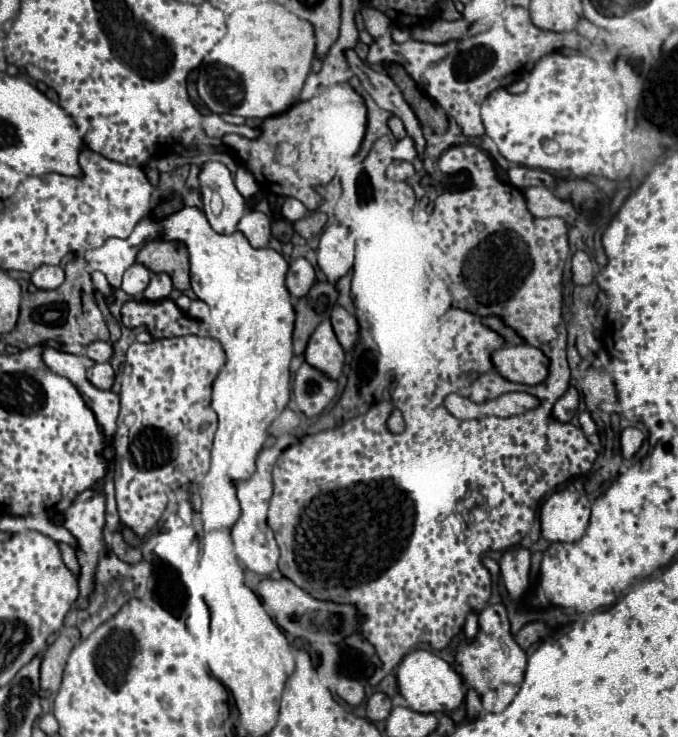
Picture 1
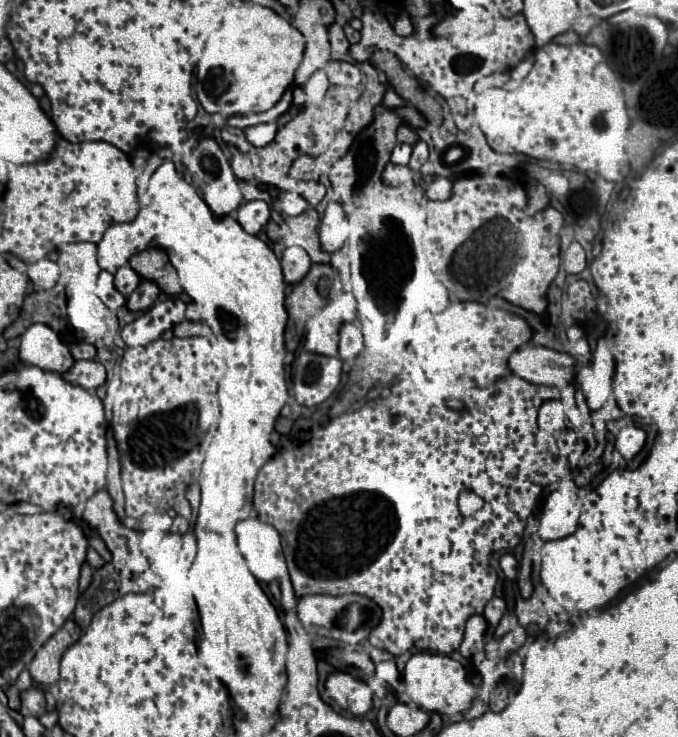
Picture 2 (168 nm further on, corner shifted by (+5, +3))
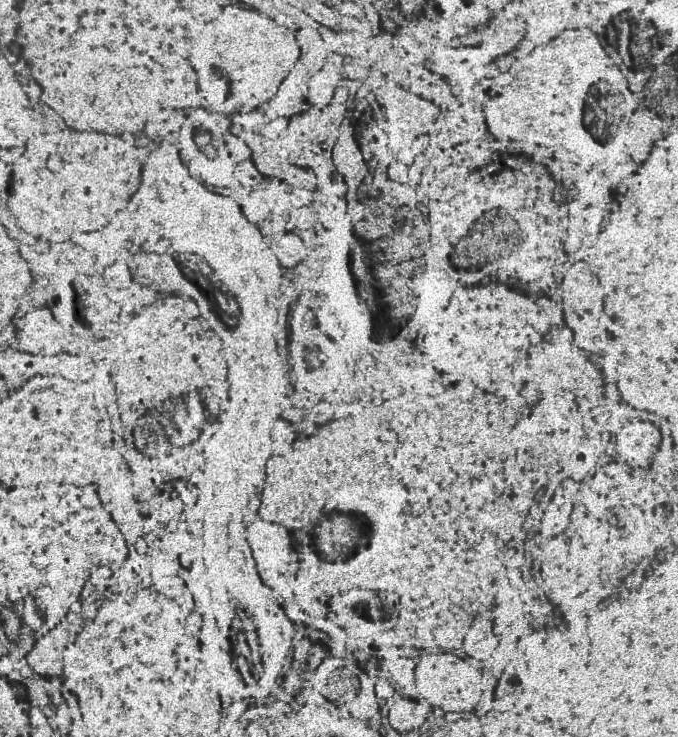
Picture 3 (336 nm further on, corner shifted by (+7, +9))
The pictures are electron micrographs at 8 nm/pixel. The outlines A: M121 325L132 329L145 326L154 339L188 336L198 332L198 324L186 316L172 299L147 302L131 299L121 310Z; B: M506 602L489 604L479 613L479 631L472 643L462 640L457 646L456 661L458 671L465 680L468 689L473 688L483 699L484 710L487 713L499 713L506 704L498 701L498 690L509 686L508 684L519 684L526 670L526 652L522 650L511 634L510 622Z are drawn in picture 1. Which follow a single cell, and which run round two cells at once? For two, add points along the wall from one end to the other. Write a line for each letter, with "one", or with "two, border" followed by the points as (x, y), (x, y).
A: one
B: one

